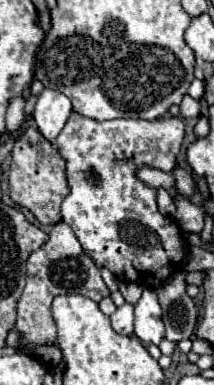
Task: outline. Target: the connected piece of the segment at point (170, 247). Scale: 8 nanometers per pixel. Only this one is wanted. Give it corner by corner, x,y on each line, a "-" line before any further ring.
71,112
63,132
51,142
55,150
67,162
67,180
69,180
69,196
63,200
61,216
67,226
75,232
83,250
95,260
97,266
107,266
119,280
135,282
147,288
159,288
171,274
177,274
189,254
189,244
183,238
177,222
167,218
157,208
155,190
143,184
137,178
137,168
141,164
155,166
161,170
173,170
177,164
177,152
183,142
185,124
181,118
165,116
159,120
91,120
77,112

